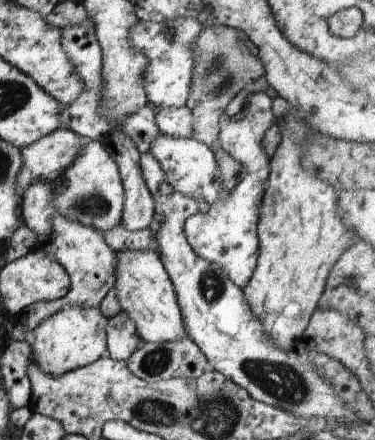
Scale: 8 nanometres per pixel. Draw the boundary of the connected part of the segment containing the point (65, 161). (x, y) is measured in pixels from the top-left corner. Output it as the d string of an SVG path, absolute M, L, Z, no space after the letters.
M56 129L40 141L20 149L22 169L18 176L20 196L34 181L54 182L76 163L85 140L70 129Z

